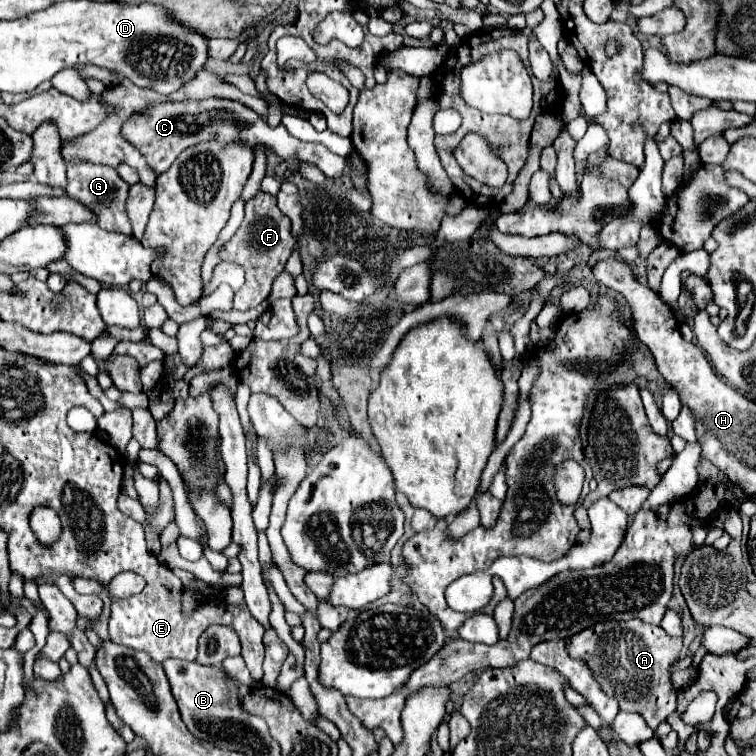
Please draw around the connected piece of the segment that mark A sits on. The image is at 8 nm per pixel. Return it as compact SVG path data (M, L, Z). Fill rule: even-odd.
M601 621L565 641L567 653L591 669L605 695L617 697L619 709L639 713L651 729L657 729L677 709L677 691L671 685L669 667L679 659L681 639L669 637L661 627L631 621Z

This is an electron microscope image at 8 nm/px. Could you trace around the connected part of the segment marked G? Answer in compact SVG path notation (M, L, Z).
M79 163L79 165L67 165L67 193L69 197L83 201L83 205L91 207L93 213L99 217L99 225L107 231L119 231L119 233L131 233L131 223L125 213L125 201L129 193L129 185L117 175L117 171L109 165L95 165L95 163Z

